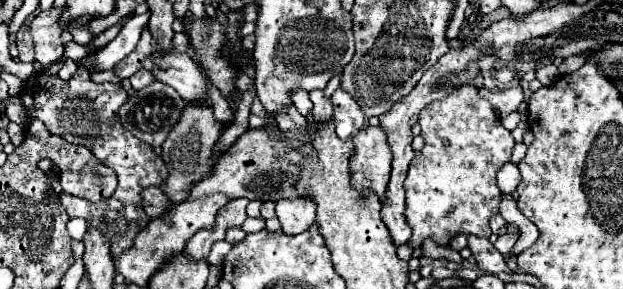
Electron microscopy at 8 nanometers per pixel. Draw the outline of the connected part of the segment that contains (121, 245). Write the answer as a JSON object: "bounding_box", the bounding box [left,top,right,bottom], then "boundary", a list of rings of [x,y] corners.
{"bounding_box":[19,65,169,255],"boundary":[[[79,65],[69,81],[59,79],[59,75],[49,73],[49,69],[37,71],[25,81],[19,99],[25,105],[31,119],[43,121],[47,131],[51,131],[53,135],[61,135],[63,139],[75,145],[83,143],[103,165],[111,167],[117,173],[119,185],[115,193],[105,201],[91,203],[87,199],[79,199],[73,195],[61,195],[59,199],[65,211],[69,213],[69,217],[85,219],[89,227],[107,229],[107,225],[103,223],[103,215],[107,211],[119,211],[127,219],[129,225],[127,231],[123,235],[115,235],[113,231],[103,231],[103,233],[111,239],[111,253],[113,255],[123,253],[127,247],[131,247],[133,237],[149,223],[149,217],[141,207],[143,187],[161,185],[169,177],[163,159],[157,157],[147,143],[141,143],[137,137],[125,131],[117,121],[117,111],[127,101],[127,91],[121,85],[113,85],[113,83],[93,83],[91,73],[83,65]]]}

